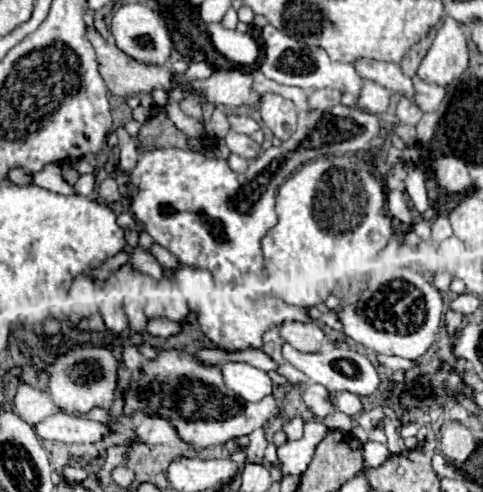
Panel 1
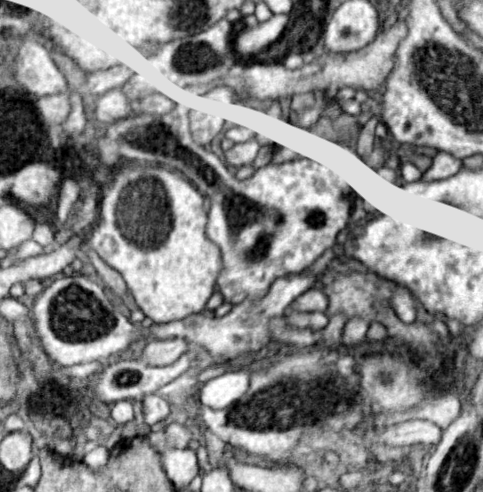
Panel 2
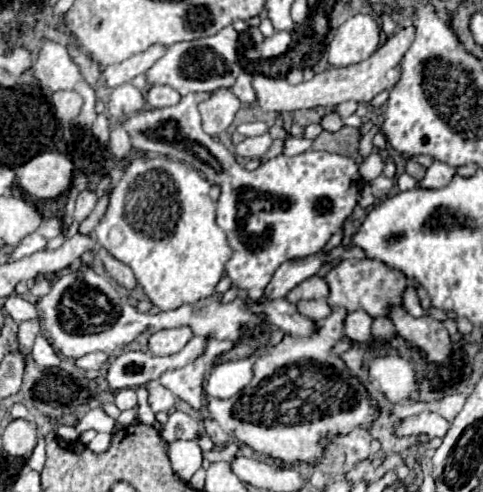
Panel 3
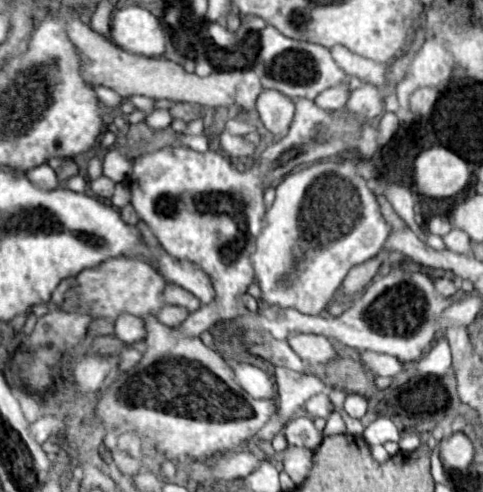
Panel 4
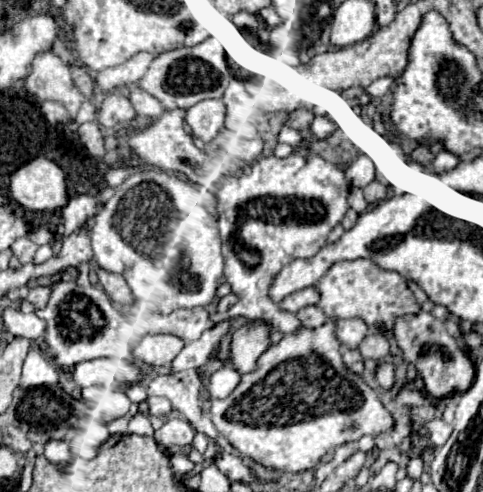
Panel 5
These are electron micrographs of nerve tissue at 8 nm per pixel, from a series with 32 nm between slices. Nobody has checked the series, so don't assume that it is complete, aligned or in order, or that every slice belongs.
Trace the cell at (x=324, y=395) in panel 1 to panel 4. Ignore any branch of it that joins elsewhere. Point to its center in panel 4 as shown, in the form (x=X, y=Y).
(x=320, y=407)

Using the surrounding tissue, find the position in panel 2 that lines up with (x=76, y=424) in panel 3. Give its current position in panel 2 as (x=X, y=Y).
(x=72, y=436)

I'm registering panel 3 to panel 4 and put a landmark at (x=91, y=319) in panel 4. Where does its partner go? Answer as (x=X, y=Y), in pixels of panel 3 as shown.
(x=393, y=322)

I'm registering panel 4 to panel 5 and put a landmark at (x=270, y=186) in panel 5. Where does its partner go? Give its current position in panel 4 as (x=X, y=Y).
(x=210, y=181)

